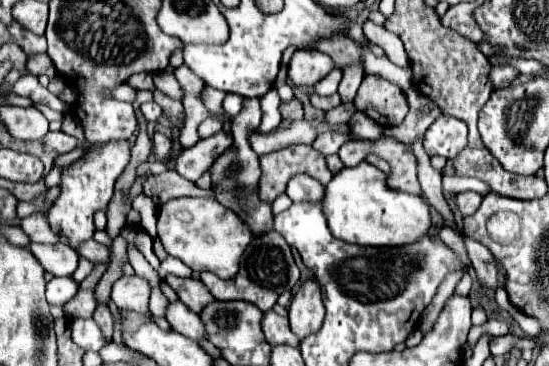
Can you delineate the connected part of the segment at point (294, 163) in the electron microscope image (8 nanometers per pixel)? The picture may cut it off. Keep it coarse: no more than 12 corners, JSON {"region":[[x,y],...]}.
{"region":[[310,144],[260,156],[258,196],[272,204],[296,174],[328,184],[332,172]]}

